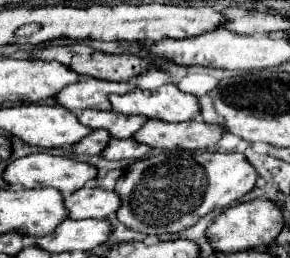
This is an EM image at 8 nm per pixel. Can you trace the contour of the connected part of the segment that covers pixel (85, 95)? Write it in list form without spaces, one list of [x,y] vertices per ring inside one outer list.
[[[87,78],[85,82],[69,84],[63,88],[57,96],[55,102],[71,112],[95,108],[95,110],[111,110],[111,104],[107,100],[109,94],[123,94],[133,90],[125,82],[107,82],[107,80],[97,80],[97,78]]]

